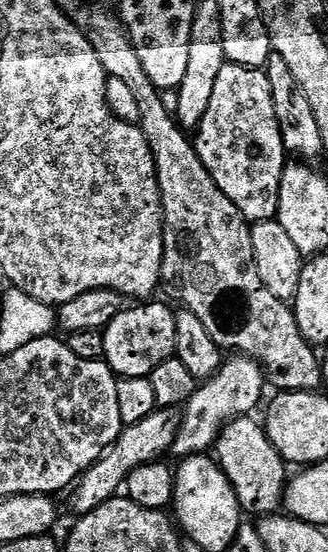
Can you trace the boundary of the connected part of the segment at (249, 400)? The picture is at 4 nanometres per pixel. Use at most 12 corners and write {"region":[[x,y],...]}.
{"region":[[230,356],[184,406],[172,456],[212,450],[224,426],[254,412],[267,374]]}

